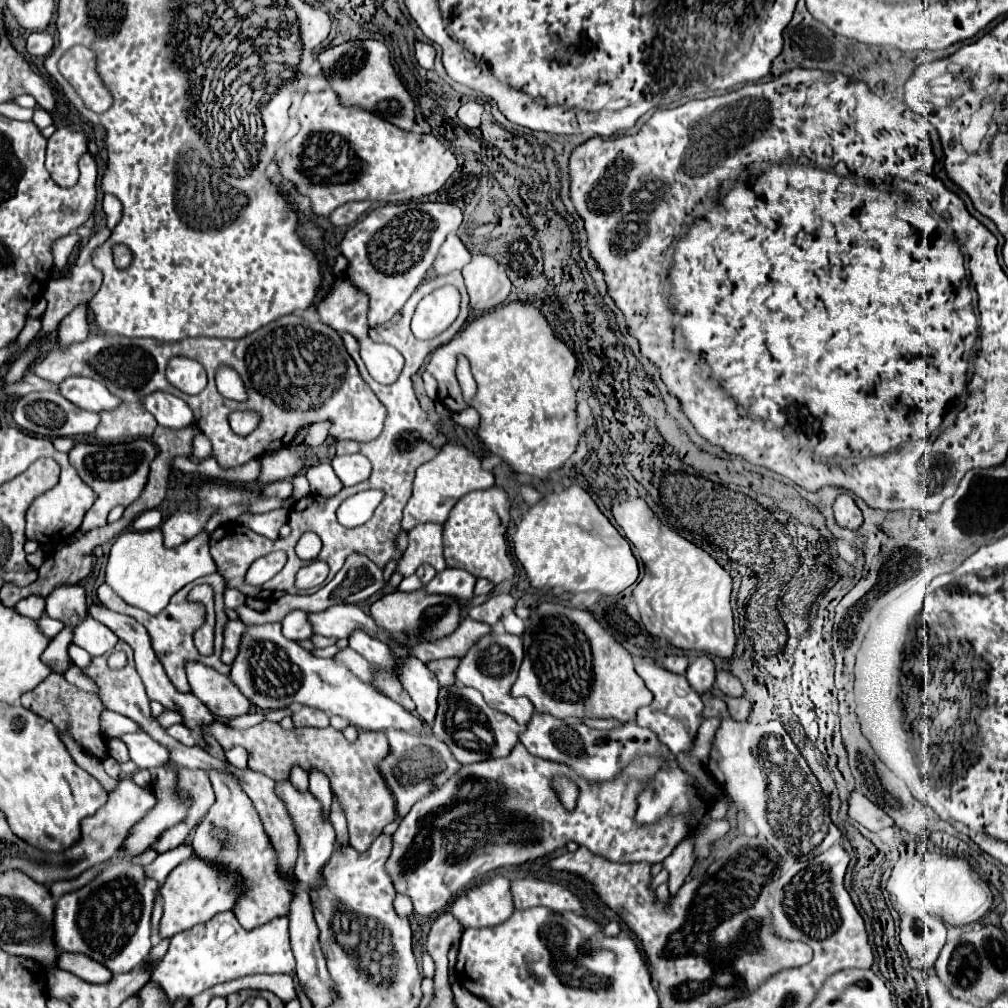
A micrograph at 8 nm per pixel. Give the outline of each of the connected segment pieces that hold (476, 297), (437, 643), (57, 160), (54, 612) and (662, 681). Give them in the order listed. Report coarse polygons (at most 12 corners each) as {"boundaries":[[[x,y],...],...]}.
{"boundaries":[[[491,256],[461,270],[473,310],[491,310],[511,282]],[[463,618],[445,640],[419,642],[413,652],[429,664],[463,658],[493,628]],[[58,128],[47,144],[47,170],[75,186],[87,136]],[[61,586],[47,596],[47,616],[65,626],[87,618],[85,588]],[[651,658],[635,670],[653,692],[637,724],[673,754],[693,748],[701,696]]]}

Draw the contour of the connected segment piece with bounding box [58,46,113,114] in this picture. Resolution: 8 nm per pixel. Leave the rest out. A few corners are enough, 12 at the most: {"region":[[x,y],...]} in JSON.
{"region":[[74,46],[58,68],[89,110],[113,98],[95,73],[92,50]]}

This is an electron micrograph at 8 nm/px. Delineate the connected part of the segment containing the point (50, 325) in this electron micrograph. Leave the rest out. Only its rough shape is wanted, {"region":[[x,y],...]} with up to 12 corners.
{"region":[[95,230],[81,248],[69,278],[49,281],[41,336],[99,291],[103,274],[91,252],[109,238]]}

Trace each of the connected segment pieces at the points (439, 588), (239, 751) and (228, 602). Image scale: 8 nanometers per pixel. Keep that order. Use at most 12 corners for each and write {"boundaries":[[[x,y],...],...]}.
{"boundaries":[[[445,568],[423,590],[453,596],[467,606],[475,578],[469,572]],[[231,748],[227,754],[231,766],[247,766],[245,748]],[[225,590],[225,606],[235,610],[245,604],[245,596],[241,592]]]}

